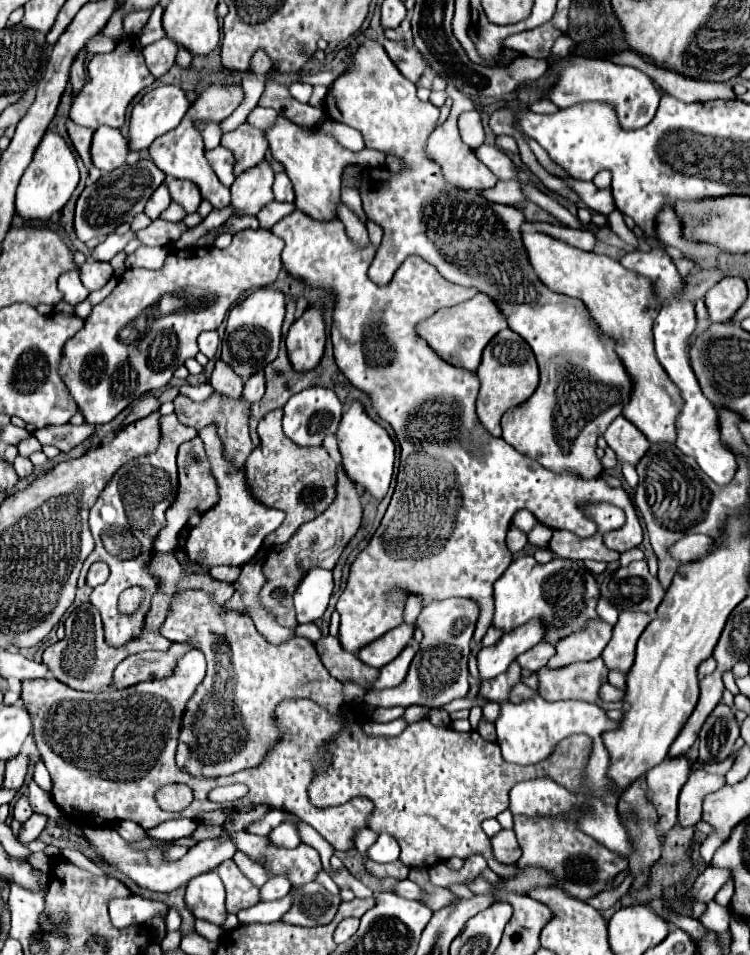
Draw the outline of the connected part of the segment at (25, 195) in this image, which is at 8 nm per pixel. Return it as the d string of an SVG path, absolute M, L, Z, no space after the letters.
M47 130L33 154L29 168L25 170L19 182L15 210L25 220L49 220L55 212L59 212L67 204L77 184L79 184L79 168L71 148L63 140L63 136L59 136L53 130Z

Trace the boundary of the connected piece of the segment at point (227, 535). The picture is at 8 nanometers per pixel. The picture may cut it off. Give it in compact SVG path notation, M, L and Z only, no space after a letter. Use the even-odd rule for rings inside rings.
M209 424L199 430L199 438L205 444L207 458L211 462L213 476L217 480L219 488L219 502L207 510L201 516L201 522L189 530L187 538L187 548L185 548L185 562L187 564L199 564L203 570L209 570L209 566L215 564L229 564L229 566L243 566L251 558L257 556L257 552L263 546L263 540L267 534L277 530L285 516L281 510L269 508L261 504L249 490L245 466L235 466L227 456L225 456L225 444L217 434L217 426ZM259 526L259 532L249 538L249 528Z

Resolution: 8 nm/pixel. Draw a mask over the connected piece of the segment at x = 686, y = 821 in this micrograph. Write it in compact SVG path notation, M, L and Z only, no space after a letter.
M699 766L683 786L679 794L679 824L695 826L703 814L703 798L711 792L717 792L725 786L725 776L707 772L705 766Z

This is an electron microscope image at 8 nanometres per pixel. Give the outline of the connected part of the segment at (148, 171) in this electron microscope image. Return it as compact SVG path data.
M139 160L135 164L125 164L101 176L95 184L87 186L77 200L77 210L75 210L77 238L81 242L87 242L89 238L103 238L117 224L133 220L135 214L143 212L145 202L163 184L163 180L165 180L165 174L151 160Z

